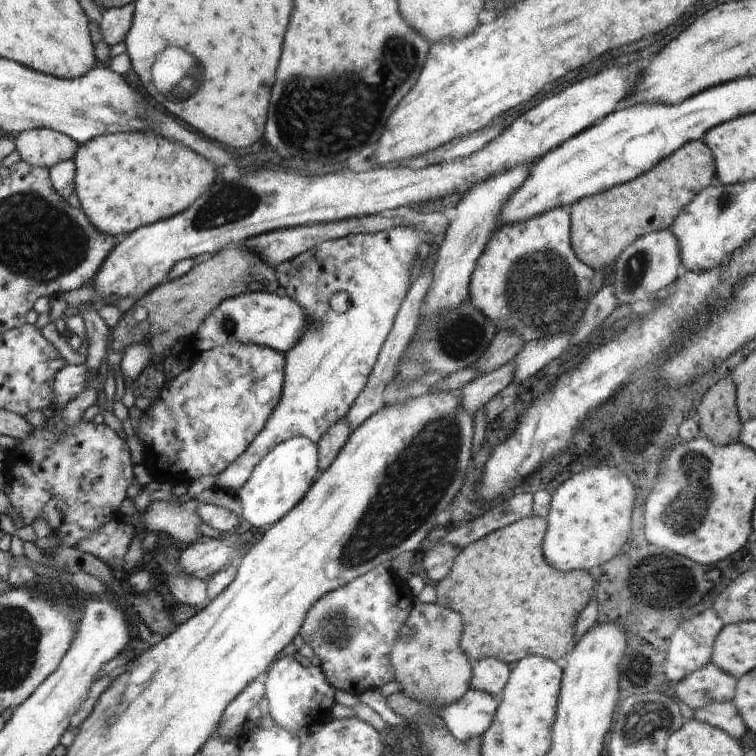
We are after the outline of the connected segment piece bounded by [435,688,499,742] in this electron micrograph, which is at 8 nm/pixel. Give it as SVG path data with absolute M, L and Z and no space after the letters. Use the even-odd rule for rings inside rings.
M471 688L454 704L446 708L436 708L436 714L445 722L445 726L460 742L481 737L492 724L498 708L497 698Z

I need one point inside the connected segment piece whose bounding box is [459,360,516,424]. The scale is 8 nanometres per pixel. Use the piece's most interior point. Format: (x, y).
(477, 393)

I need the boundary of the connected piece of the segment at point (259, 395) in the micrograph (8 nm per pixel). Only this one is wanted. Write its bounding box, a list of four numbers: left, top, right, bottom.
[134,344,284,491]

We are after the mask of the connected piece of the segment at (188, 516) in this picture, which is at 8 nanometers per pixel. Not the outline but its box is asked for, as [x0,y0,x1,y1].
[142,499,202,543]

